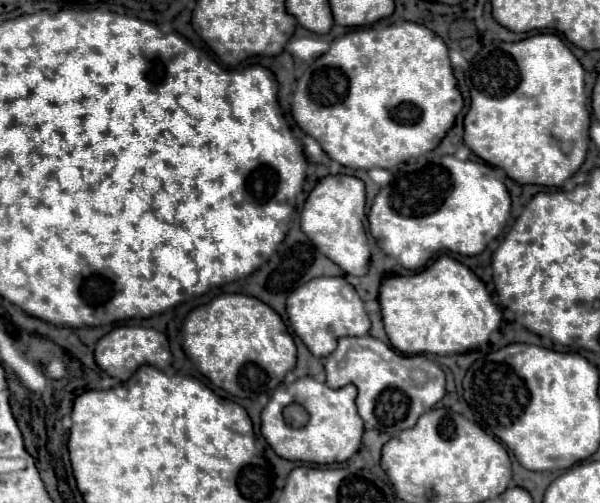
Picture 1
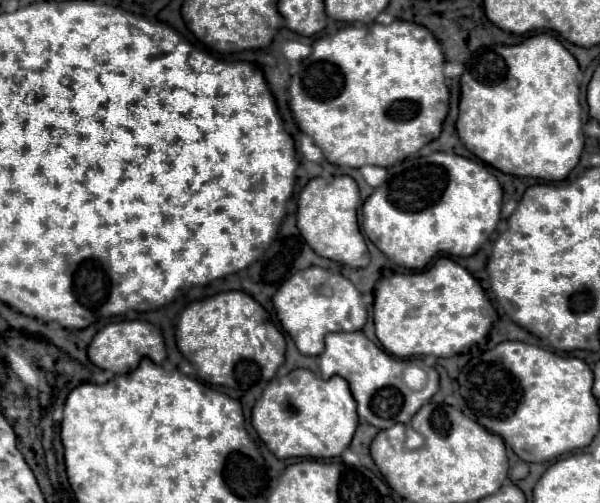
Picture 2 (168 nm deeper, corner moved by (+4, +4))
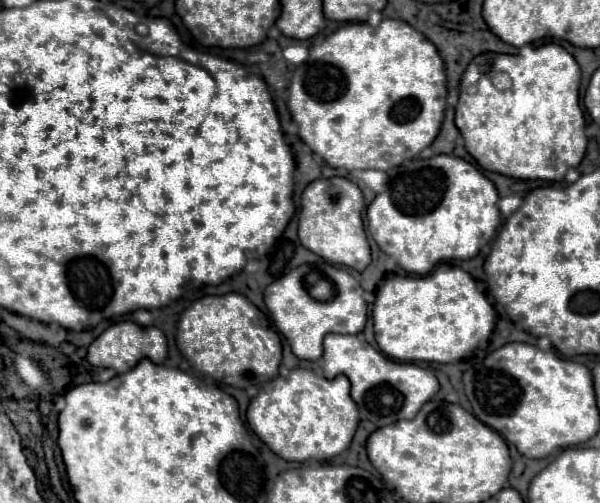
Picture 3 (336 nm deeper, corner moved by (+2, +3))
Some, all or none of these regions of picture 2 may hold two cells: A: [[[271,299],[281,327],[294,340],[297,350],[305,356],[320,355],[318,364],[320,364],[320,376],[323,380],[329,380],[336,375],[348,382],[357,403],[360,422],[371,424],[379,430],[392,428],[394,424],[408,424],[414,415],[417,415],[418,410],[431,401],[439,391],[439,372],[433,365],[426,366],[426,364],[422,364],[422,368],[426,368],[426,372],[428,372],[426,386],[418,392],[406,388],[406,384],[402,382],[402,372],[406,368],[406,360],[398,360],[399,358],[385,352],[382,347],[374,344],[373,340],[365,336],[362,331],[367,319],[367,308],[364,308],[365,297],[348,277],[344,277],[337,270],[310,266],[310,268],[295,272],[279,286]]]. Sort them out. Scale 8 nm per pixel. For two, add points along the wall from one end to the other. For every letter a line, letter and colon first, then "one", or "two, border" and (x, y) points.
A: two, border (361, 331), (329, 332), (324, 337), (323, 350), (318, 354)

